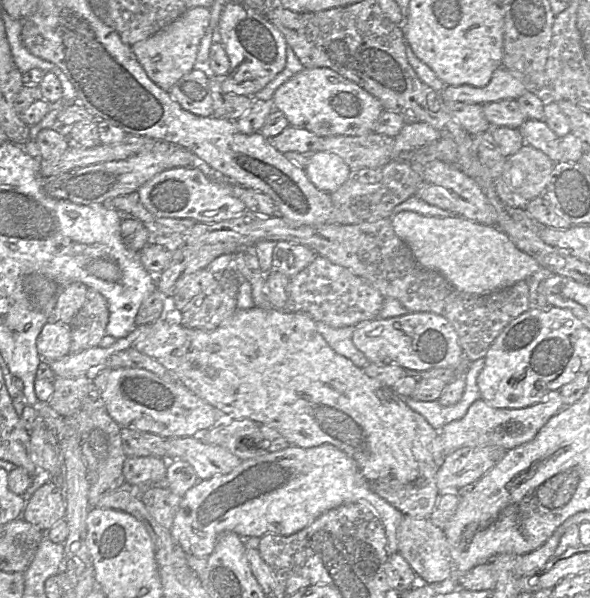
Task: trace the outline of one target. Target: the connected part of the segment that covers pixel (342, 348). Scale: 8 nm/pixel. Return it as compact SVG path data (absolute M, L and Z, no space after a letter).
M315 322L315 325L318 332L337 354L349 359L359 368L368 364L369 360L352 342L355 326L334 328L323 322Z

